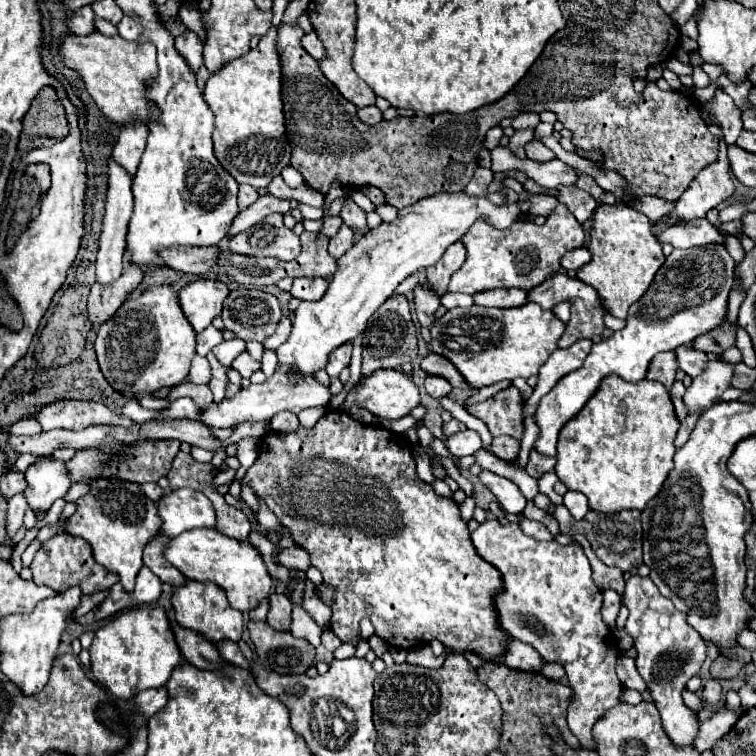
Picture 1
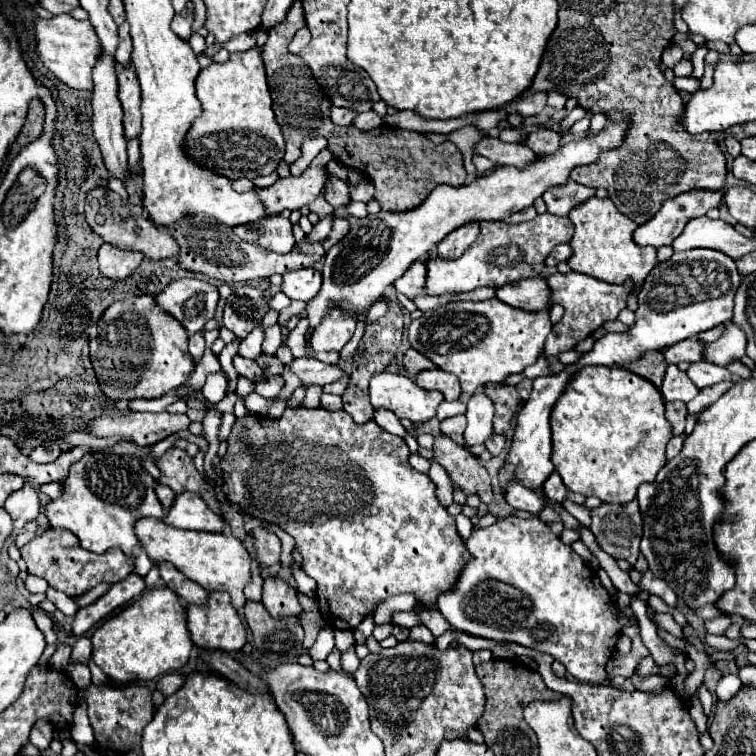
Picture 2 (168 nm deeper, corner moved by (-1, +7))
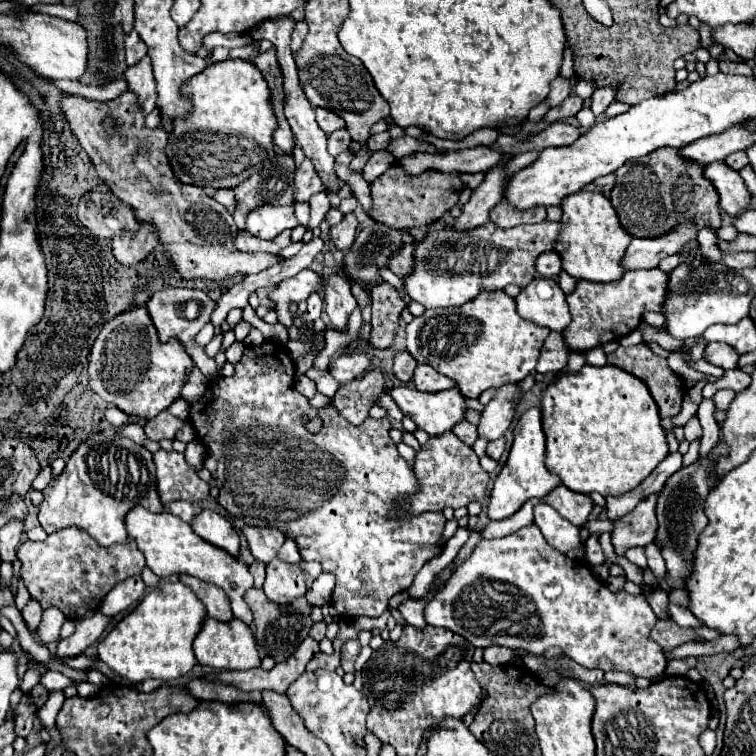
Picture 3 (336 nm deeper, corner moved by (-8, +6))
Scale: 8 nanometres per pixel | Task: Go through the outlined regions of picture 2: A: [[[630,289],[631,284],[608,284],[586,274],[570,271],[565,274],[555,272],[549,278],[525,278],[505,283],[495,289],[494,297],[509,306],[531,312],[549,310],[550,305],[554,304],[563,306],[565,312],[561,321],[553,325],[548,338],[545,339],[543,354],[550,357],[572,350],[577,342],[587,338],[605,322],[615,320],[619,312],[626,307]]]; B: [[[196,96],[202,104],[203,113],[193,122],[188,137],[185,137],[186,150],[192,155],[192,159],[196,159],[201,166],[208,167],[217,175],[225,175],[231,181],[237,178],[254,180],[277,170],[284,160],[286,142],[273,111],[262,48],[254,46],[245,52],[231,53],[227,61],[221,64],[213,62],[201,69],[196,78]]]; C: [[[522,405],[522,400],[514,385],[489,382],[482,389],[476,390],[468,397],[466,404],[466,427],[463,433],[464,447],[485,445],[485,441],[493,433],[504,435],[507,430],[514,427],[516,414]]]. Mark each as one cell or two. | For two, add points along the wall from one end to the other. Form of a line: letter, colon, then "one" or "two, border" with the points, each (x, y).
A: two, border (546, 278), (545, 283), (549, 291), (549, 305)
B: one
C: two, border (482, 389), (493, 407), (491, 421), (493, 432)

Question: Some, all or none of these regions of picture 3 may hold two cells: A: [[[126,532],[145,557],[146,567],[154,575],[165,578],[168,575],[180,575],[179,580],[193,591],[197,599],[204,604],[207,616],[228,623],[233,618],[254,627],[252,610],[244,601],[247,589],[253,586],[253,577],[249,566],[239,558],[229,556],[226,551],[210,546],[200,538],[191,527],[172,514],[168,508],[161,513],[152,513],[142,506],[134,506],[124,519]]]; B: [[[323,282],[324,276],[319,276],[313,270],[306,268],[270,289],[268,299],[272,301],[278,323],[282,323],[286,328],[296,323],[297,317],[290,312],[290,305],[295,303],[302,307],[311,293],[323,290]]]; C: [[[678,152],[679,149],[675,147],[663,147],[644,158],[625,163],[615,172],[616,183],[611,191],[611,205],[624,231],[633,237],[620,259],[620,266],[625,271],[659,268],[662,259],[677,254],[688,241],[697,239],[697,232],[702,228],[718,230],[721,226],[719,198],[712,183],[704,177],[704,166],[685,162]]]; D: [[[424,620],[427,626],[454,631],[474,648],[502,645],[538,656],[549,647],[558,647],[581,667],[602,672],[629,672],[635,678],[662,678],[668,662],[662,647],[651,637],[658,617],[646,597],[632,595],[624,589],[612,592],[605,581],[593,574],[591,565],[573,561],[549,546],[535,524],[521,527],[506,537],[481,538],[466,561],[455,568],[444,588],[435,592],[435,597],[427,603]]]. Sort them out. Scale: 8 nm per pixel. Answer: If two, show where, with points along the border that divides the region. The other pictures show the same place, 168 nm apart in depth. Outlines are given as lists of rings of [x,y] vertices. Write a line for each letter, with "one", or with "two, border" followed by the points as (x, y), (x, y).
A: two, border (180, 575), (183, 573), (189, 574), (218, 586), (230, 603), (233, 617)
B: one
C: two, border (697, 231), (689, 221), (684, 221), (661, 237), (633, 238)
D: one

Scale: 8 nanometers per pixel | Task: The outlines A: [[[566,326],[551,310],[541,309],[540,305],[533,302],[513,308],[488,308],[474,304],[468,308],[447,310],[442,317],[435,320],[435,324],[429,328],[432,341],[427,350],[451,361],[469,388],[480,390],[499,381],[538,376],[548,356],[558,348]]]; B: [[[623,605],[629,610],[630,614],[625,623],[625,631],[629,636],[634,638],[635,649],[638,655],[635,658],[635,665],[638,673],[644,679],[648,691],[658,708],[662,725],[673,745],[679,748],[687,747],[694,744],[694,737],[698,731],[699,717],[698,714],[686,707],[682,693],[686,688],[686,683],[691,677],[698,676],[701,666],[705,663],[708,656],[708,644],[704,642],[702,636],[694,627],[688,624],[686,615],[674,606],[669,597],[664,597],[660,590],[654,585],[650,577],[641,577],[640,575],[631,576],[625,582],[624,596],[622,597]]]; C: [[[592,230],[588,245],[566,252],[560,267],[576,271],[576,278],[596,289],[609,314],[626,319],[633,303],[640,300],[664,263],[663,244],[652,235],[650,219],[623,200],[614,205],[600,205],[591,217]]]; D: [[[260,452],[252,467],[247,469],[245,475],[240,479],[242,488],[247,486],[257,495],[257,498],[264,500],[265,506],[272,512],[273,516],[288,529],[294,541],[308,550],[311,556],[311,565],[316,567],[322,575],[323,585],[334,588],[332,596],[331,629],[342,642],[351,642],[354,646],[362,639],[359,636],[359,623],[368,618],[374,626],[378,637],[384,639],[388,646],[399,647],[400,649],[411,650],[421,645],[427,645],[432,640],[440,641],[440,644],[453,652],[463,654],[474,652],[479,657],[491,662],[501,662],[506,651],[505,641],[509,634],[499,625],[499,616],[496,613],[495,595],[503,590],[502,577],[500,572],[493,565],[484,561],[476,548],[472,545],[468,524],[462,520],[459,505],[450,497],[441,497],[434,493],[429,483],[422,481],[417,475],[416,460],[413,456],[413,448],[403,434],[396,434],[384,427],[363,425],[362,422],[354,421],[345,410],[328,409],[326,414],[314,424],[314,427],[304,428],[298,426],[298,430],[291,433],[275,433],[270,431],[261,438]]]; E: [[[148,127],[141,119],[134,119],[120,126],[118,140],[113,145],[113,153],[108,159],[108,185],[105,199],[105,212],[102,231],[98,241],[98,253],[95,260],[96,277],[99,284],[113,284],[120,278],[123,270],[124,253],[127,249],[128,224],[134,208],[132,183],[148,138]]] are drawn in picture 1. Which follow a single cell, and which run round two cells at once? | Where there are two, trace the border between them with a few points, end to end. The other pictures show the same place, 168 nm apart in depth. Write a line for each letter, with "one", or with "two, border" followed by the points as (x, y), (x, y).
A: one
B: one
C: two, border (585, 245), (590, 253), (589, 260), (576, 271)
D: one
E: two, border (111, 158), (122, 167), (132, 176)

